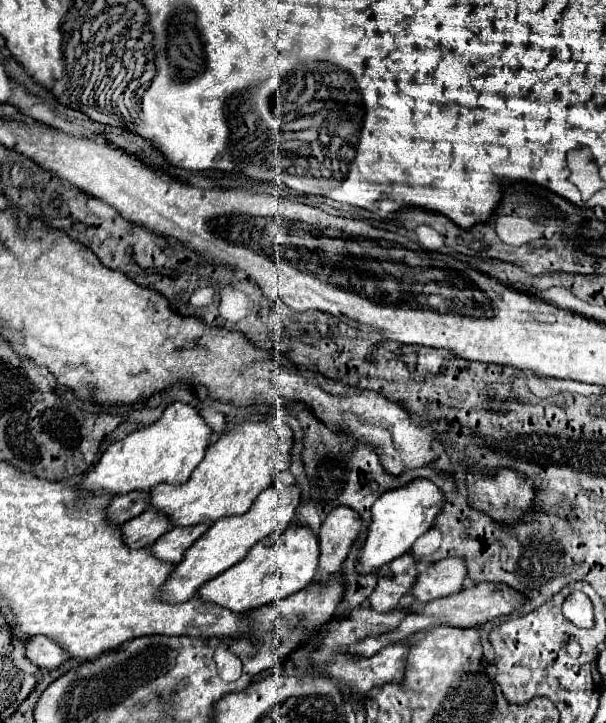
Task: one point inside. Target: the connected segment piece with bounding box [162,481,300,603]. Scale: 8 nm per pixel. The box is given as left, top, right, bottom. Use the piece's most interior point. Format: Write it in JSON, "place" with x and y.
{"place":[228,541]}

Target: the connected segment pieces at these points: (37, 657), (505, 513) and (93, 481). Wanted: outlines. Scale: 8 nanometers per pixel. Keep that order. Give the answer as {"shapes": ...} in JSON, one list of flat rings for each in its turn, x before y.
{"shapes":[[[36,635,26,641,26,657,38,667,56,669,68,659,68,653,50,637]],[[500,469,490,479,470,475,468,491,474,509,488,513,496,521,512,523,528,511,534,487,520,473,516,475,512,469]],[[180,401,170,403,158,421,112,443,86,475,80,489,84,493,104,489,108,493,124,495,130,491,148,491,158,483,184,483,190,477,190,471,202,461,212,435,214,431,192,405]]]}

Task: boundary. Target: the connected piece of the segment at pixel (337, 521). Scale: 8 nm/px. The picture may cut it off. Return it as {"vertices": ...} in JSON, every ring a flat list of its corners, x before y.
{"vertices":[[346,505,334,507,322,521,320,539,320,567,314,581,322,581,328,575,340,571,352,543,362,531,362,517]]}

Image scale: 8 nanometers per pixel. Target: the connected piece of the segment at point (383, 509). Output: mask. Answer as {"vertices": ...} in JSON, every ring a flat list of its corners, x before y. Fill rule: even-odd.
{"vertices":[[414,479,404,487,384,491,372,507,372,525,368,527,368,537,360,553,360,573,370,573,380,569,384,563,408,553,414,541,426,533,434,519,440,515,442,507,446,505,446,497,430,479]]}

